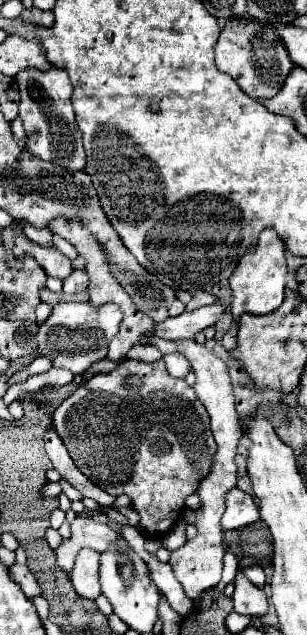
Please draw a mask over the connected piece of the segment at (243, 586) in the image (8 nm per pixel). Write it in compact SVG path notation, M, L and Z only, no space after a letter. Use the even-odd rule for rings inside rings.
M237 570L235 592L233 592L235 612L247 616L263 616L267 612L267 596L263 588L257 588L243 570Z

